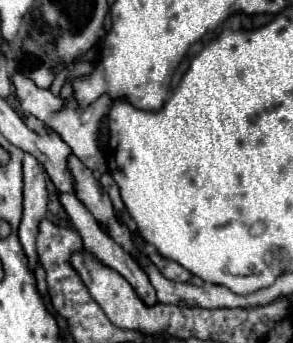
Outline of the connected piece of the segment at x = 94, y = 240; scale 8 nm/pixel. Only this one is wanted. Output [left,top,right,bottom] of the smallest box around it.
[59,194,157,306]

